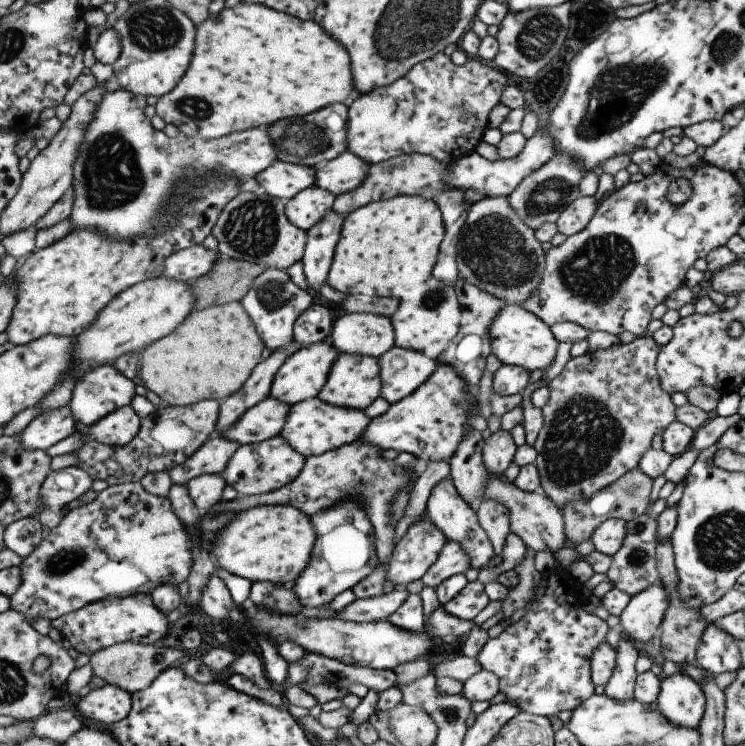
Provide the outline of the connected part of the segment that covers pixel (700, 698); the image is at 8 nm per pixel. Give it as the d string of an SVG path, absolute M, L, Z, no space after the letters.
M688 672L663 676L654 703L664 718L674 726L695 730L705 710L704 694L699 682Z

